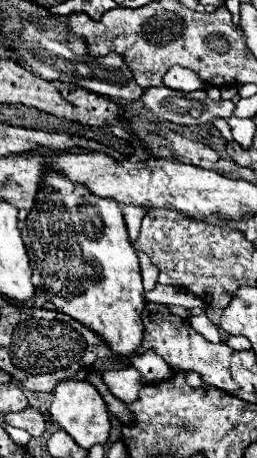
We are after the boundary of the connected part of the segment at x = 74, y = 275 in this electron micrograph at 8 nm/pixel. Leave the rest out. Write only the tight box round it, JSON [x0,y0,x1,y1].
[22,173,144,359]

